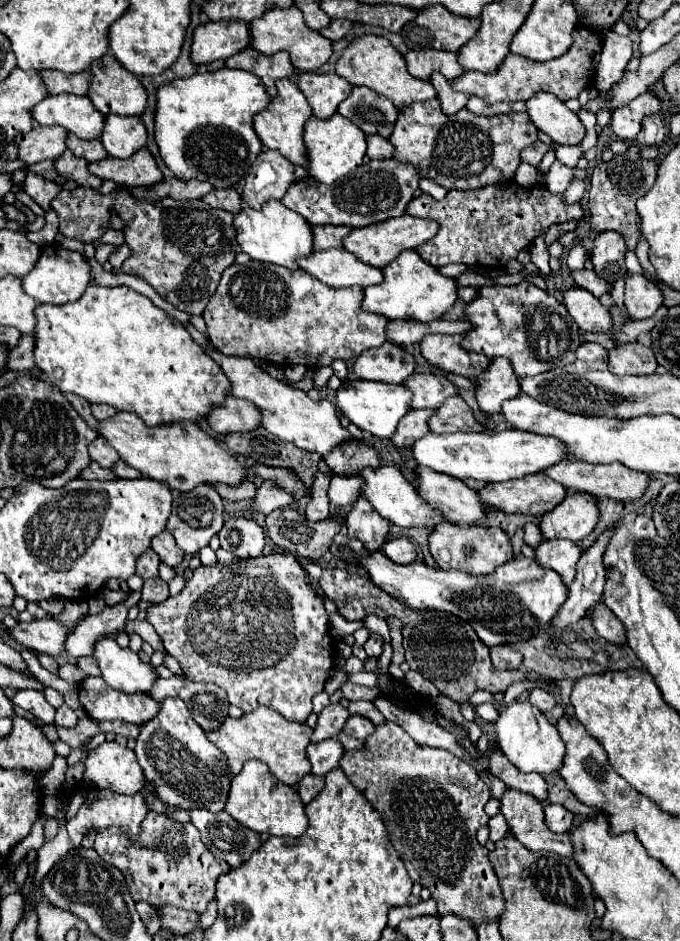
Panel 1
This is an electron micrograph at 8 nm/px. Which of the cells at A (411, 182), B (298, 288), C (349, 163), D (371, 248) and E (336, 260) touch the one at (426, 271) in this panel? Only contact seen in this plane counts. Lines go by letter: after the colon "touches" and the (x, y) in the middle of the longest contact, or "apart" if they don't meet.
A: apart
B: touches (369, 311)
C: apart
D: touches (399, 254)
E: touches (380, 282)

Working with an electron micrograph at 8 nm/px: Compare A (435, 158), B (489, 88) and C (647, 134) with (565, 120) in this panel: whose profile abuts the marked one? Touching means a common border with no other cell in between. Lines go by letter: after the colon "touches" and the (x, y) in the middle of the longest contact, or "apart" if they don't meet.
A: touches (531, 121)
B: touches (547, 92)
C: apart

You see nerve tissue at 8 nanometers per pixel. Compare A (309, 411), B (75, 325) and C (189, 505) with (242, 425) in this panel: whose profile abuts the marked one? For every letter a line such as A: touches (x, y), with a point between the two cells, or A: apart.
A: touches (252, 403)
B: touches (216, 406)
C: apart

